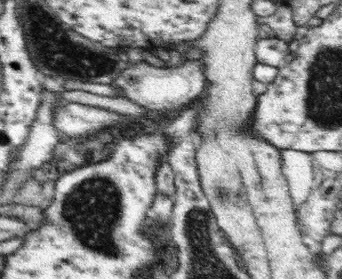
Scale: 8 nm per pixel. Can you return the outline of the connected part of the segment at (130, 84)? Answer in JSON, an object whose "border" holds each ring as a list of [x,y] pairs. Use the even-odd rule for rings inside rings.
{"border":[[[200,59],[188,60],[177,68],[156,68],[146,62],[140,62],[131,64],[110,85],[122,90],[122,94],[118,92],[118,96],[128,98],[148,111],[181,110],[204,94],[207,90],[207,77],[205,65]]]}

